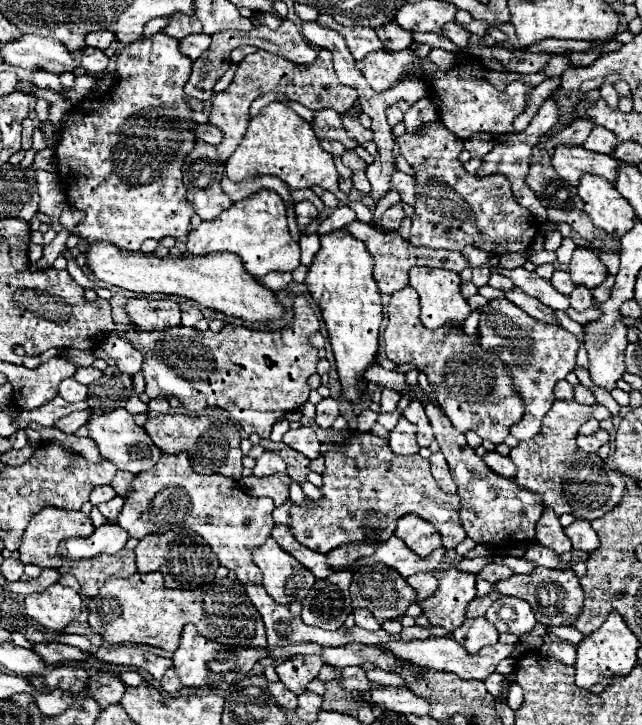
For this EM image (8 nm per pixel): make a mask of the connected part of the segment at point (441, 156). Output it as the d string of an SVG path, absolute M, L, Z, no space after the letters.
M440 120L422 124L414 134L398 136L400 154L414 168L416 204L410 228L410 242L414 246L462 250L466 244L504 254L526 252L538 234L538 222L512 194L510 180L504 174L472 176L466 172L458 154L464 150L462 140L452 136Z

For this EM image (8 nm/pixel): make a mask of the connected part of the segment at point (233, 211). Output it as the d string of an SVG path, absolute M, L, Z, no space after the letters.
M262 190L246 200L234 202L216 220L202 222L188 234L186 246L194 256L210 252L234 252L254 278L266 276L268 272L294 272L300 266L300 246L288 230L286 204L274 190Z

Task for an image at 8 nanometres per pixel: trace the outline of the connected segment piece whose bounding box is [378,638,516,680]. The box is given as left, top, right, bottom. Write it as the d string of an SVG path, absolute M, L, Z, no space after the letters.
M394 638L390 642L378 644L378 648L384 652L392 652L394 656L398 656L402 660L410 660L412 664L422 666L422 668L440 670L440 672L454 672L464 680L486 680L494 672L494 668L498 666L498 662L512 656L512 652L516 650L516 646L512 646L512 644L498 642L492 646L484 646L478 654L472 656L464 650L462 644L456 644L456 640L452 640L452 638L426 638L426 640L410 640L410 642Z

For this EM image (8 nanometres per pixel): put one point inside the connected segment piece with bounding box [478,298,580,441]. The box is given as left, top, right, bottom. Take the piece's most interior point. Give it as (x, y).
(536, 354)

